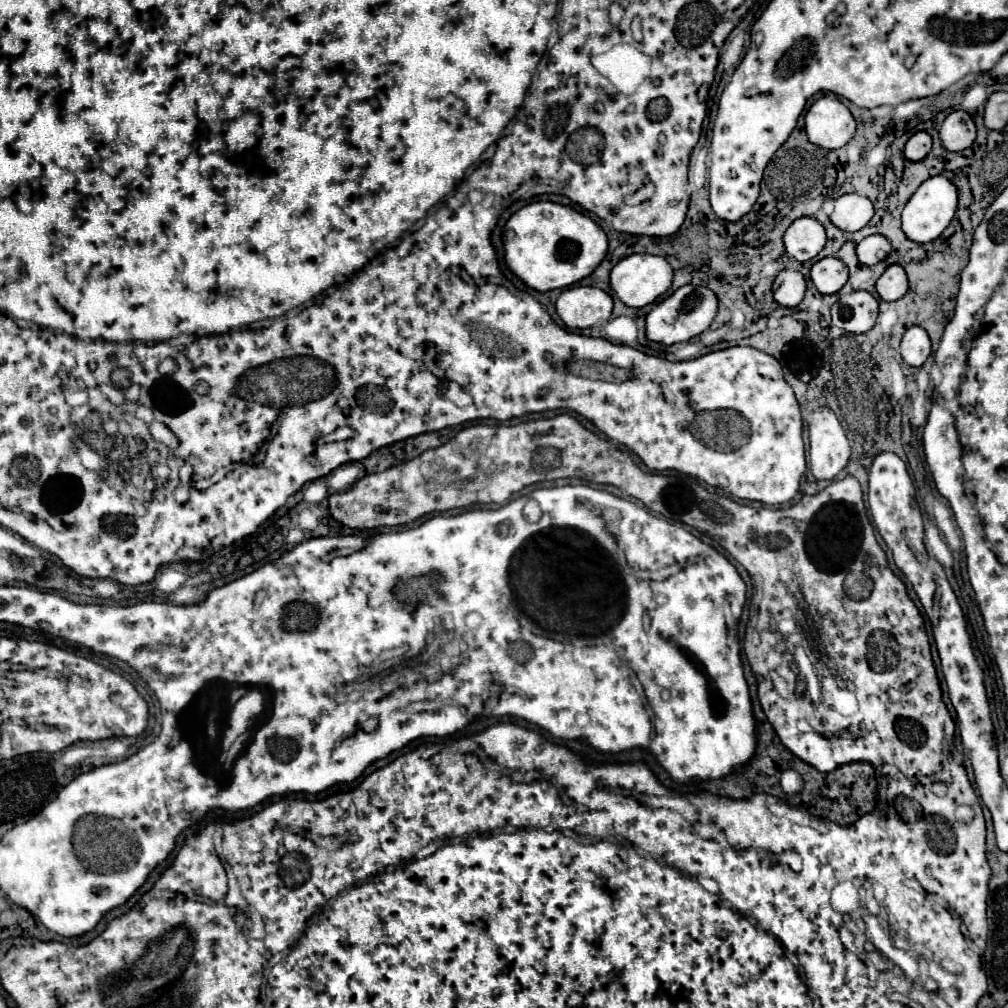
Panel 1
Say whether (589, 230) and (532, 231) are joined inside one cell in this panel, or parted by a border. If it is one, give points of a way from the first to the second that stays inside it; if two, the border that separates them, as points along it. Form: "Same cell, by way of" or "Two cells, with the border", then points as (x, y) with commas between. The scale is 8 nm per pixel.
Same cell, by way of (531, 227)

